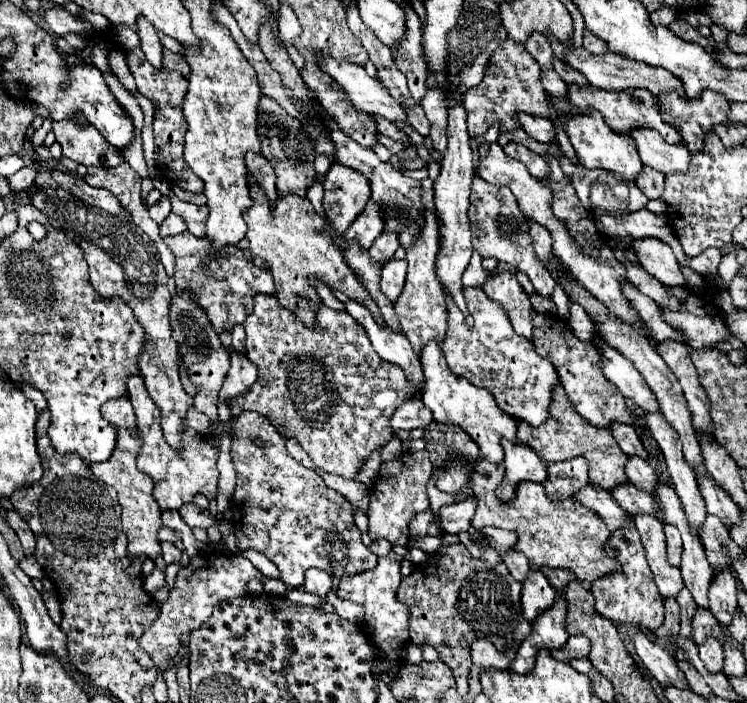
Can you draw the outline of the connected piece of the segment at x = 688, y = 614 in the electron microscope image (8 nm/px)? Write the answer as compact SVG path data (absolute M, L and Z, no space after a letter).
M683 586L679 590L679 596L677 596L677 602L681 606L681 634L691 638L691 618L693 618L693 612L697 610L697 604L689 592L687 586Z

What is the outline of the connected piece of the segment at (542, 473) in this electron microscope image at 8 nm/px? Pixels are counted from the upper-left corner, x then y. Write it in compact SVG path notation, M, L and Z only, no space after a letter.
M503 440L505 450L505 476L497 488L497 496L503 502L509 502L515 496L515 488L523 480L531 482L545 482L547 480L547 464L543 458L531 448L521 442Z

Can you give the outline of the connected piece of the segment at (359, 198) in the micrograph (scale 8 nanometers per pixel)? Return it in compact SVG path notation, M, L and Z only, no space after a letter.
M335 162L325 174L323 188L323 208L327 220L335 226L339 234L343 234L351 226L351 222L363 212L367 200L371 198L371 188L367 180L359 176L359 172L339 162Z

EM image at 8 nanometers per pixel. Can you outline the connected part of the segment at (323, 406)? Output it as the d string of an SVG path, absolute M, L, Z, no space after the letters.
M255 296L255 308L243 326L247 332L247 356L257 364L259 372L255 384L247 390L247 396L239 396L229 408L235 418L245 410L259 412L269 418L283 438L297 440L321 470L355 480L359 466L369 454L391 440L393 428L389 420L405 400L415 396L415 386L405 378L405 372L399 366L383 360L373 350L365 328L355 324L345 310L319 306L315 320L317 326L307 328L291 310L283 308L275 296Z

